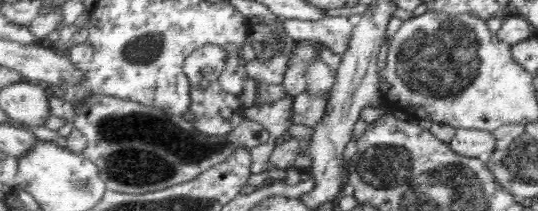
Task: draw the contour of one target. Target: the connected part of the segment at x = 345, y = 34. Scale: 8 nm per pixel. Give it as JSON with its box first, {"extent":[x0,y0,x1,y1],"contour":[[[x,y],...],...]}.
{"extent":[281,16,355,55],"contour":[[[327,16],[319,21],[289,18],[281,23],[289,41],[307,40],[324,44],[333,53],[343,55],[349,49],[355,19],[343,16]]]}

